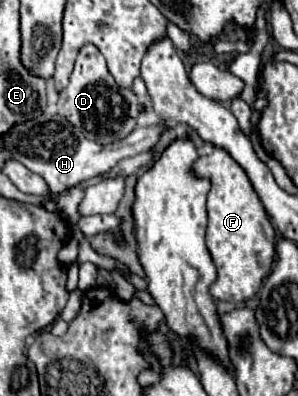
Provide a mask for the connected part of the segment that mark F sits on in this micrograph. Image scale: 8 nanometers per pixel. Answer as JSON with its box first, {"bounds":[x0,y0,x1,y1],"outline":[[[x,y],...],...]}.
{"bounds":[192,147,276,303],"outline":[[[216,147],[210,155],[200,157],[194,163],[192,171],[194,175],[210,181],[212,185],[206,201],[208,213],[206,247],[212,255],[218,277],[208,287],[208,291],[218,301],[244,303],[258,293],[264,277],[270,273],[276,255],[274,229],[244,169],[226,151]]]}

